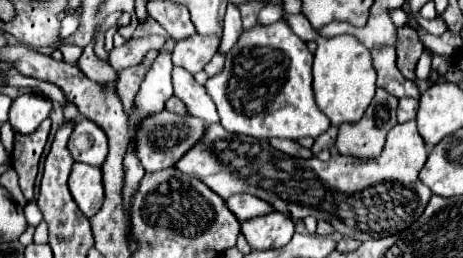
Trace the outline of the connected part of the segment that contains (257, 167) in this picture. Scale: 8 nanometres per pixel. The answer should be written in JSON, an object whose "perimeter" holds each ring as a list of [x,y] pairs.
{"perimeter":[[[415,121],[397,123],[387,135],[383,153],[375,159],[333,153],[329,161],[289,157],[273,149],[267,139],[229,133],[221,125],[207,125],[203,141],[193,145],[175,167],[203,181],[221,197],[249,193],[261,197],[291,219],[313,215],[331,223],[343,237],[369,241],[401,233],[421,217],[433,195],[417,177],[425,161],[427,149],[417,133]]]}

